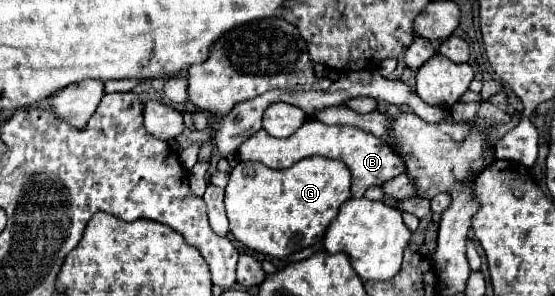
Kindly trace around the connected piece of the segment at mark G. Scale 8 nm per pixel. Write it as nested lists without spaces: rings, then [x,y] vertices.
[[[307,157],[289,169],[269,169],[263,163],[239,163],[225,187],[225,207],[233,237],[263,255],[287,257],[317,243],[339,207],[351,197],[351,171],[345,163]]]

